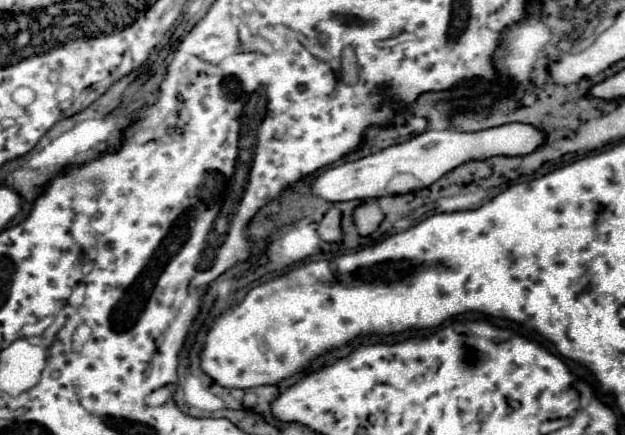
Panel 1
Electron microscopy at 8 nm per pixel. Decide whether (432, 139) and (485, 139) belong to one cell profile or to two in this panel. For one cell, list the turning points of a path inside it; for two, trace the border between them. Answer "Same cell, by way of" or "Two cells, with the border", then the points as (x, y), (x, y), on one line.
Same cell, by way of (457, 140)

